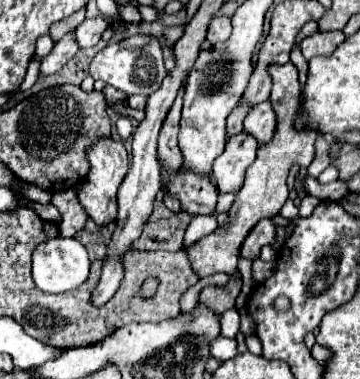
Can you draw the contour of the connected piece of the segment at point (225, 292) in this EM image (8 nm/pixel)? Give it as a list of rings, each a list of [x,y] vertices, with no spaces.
[[[236,274],[230,278],[228,286],[224,286],[224,288],[218,288],[218,286],[202,288],[198,304],[214,310],[216,314],[222,314],[234,306],[236,296],[240,294],[240,288],[242,288],[242,280],[240,280],[240,274]]]

